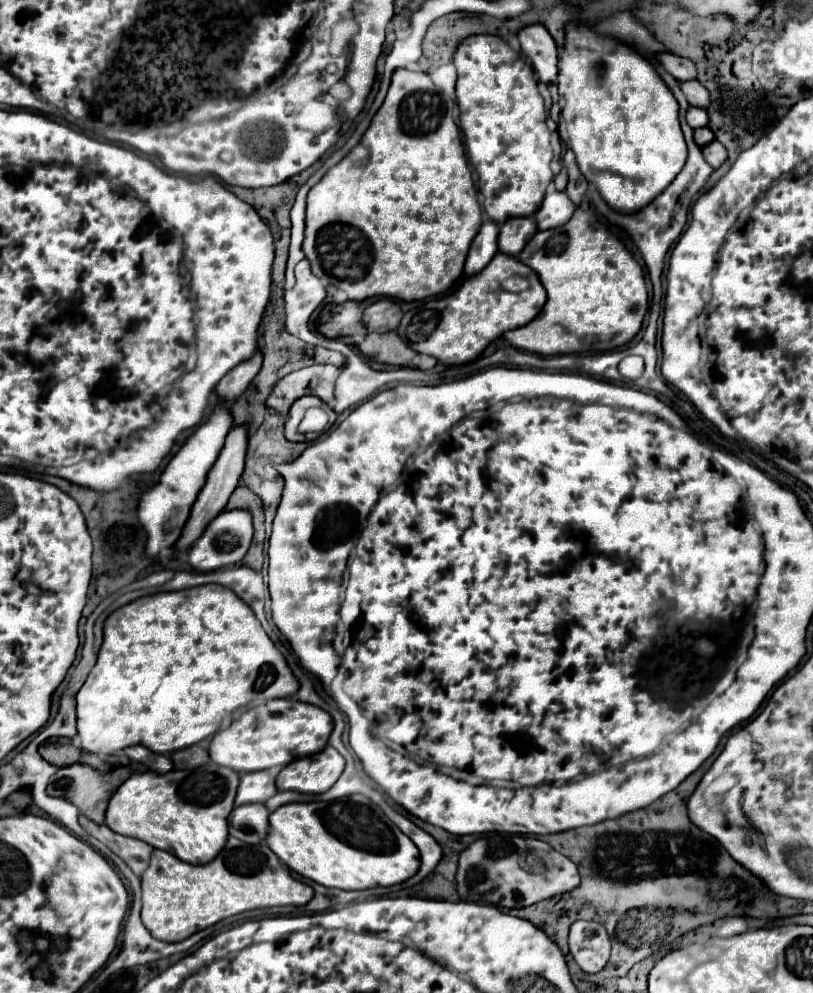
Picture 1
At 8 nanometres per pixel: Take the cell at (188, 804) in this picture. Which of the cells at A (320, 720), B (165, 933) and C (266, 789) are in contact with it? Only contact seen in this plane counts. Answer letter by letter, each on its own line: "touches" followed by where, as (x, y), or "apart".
A: touches (225, 767)
B: touches (187, 861)
C: touches (236, 790)

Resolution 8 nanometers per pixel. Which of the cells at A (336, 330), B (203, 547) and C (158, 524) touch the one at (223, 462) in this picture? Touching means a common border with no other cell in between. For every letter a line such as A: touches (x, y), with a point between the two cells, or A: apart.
A: apart
B: touches (204, 531)
C: touches (202, 486)

